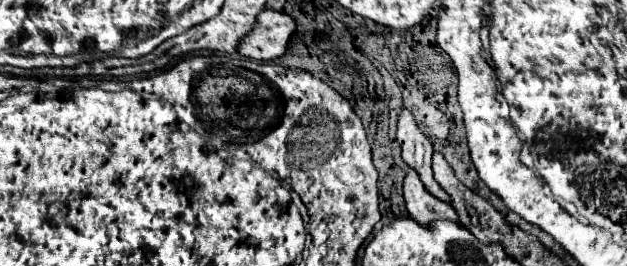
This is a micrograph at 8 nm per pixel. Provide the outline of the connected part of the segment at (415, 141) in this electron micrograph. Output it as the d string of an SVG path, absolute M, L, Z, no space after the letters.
M402 107L402 111L400 111L396 141L402 147L402 159L406 161L406 165L410 165L420 175L420 181L424 183L424 187L434 197L438 197L442 201L450 201L450 197L446 197L444 189L432 177L432 153L434 153L432 143L418 129L412 113L406 107Z

